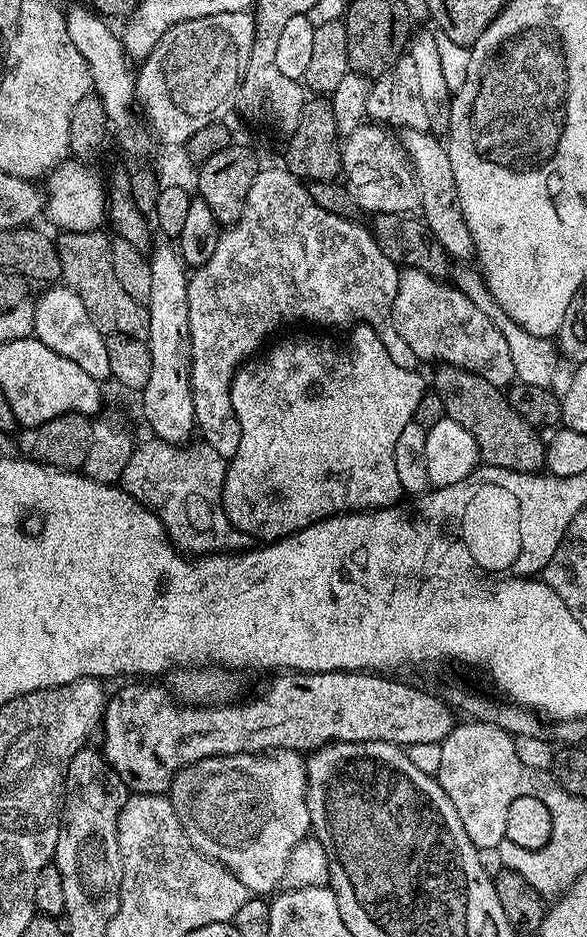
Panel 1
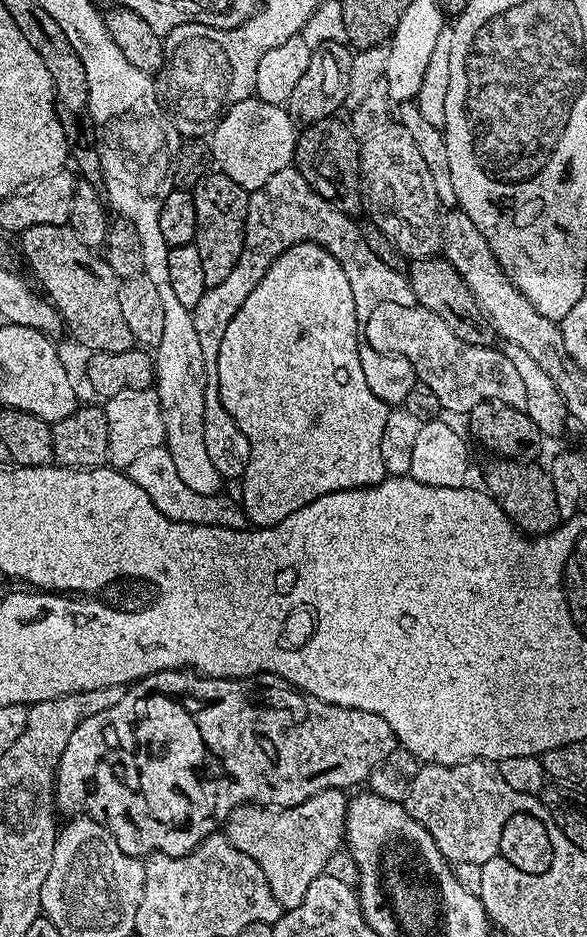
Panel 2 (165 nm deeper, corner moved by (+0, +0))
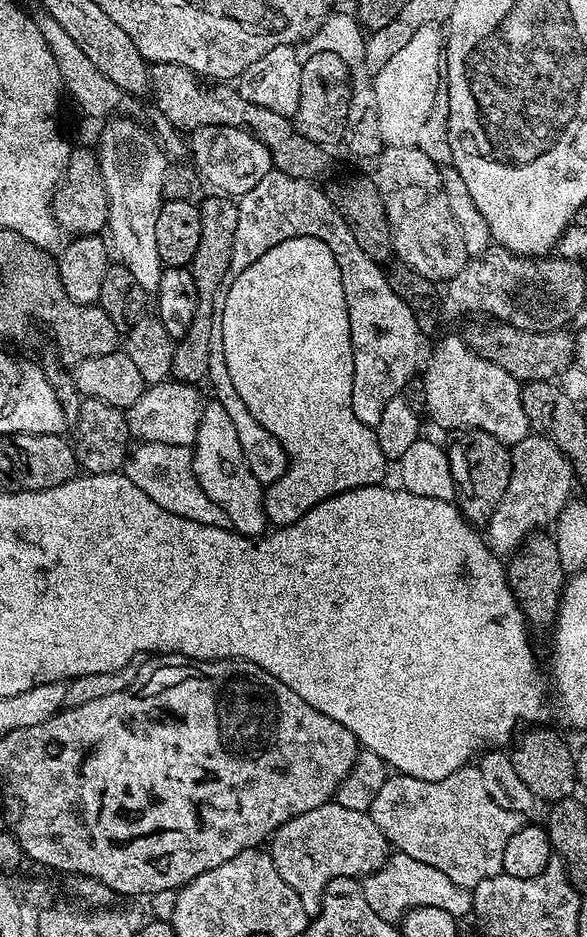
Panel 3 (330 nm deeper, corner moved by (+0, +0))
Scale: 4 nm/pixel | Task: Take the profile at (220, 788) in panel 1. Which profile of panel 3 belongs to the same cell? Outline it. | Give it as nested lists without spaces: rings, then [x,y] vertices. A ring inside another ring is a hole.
[[[335,802],[290,818],[290,822],[272,833],[271,844],[270,855],[278,874],[298,894],[302,910],[306,910],[309,918],[319,914],[324,891],[331,880],[343,876],[363,878],[381,868],[390,856],[389,842],[382,830],[374,826],[368,812],[350,810]]]

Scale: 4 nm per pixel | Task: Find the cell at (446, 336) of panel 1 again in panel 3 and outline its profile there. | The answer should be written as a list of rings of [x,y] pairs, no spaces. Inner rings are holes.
[[[448,336],[437,342],[422,377],[426,416],[438,427],[489,432],[507,446],[514,446],[530,435],[526,410],[522,410],[521,381],[480,357],[460,336]]]

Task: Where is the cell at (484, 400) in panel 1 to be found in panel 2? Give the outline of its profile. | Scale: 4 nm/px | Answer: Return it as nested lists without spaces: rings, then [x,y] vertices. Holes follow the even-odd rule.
[[[496,458],[488,468],[484,476],[483,487],[492,499],[498,501],[500,508],[508,516],[509,520],[525,534],[543,534],[552,531],[557,524],[561,523],[562,517],[558,510],[558,502],[554,494],[554,482],[551,471],[539,468],[536,462],[521,462],[519,459]]]

